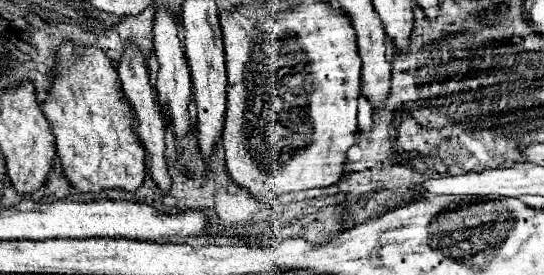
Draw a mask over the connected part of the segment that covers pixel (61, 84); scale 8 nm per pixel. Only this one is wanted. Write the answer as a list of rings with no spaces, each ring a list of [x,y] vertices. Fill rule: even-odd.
[[[63,42],[57,58],[59,68],[53,88],[41,110],[57,136],[55,148],[65,178],[83,194],[109,188],[135,192],[147,176],[145,150],[133,134],[133,112],[129,112],[129,102],[121,94],[117,72],[105,62],[105,54],[95,48],[85,50],[83,46]]]

